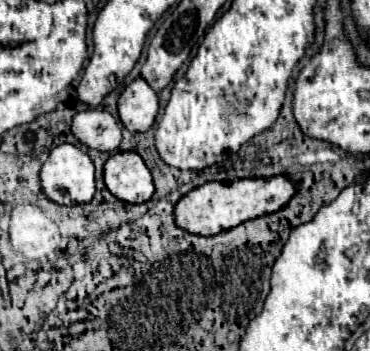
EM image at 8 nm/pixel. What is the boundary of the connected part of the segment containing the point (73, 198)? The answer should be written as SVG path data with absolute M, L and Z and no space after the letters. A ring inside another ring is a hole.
M61 144L57 148L51 150L47 162L41 168L41 188L43 194L61 206L77 206L77 204L85 204L93 198L95 194L95 166L91 162L91 158L77 146L71 144Z

